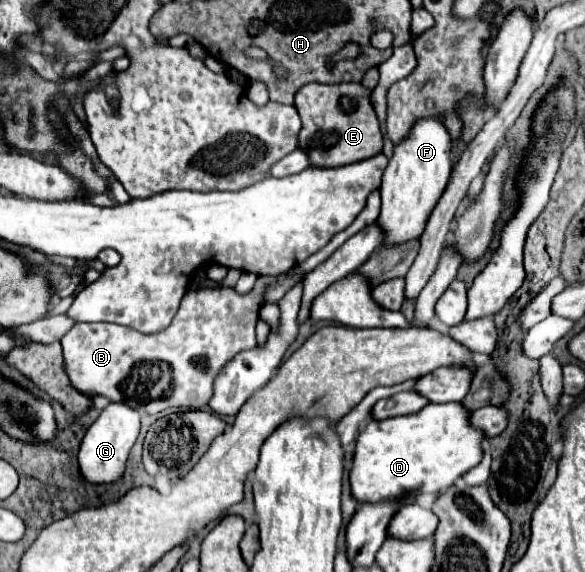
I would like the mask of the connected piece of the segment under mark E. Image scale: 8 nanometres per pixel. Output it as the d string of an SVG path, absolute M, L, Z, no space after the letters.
M306 84L296 94L296 110L302 116L302 132L300 132L300 148L306 150L310 156L312 166L320 168L336 168L354 164L372 156L378 156L384 146L384 136L380 130L380 120L374 112L374 106L370 102L372 90L366 90L362 84Z

